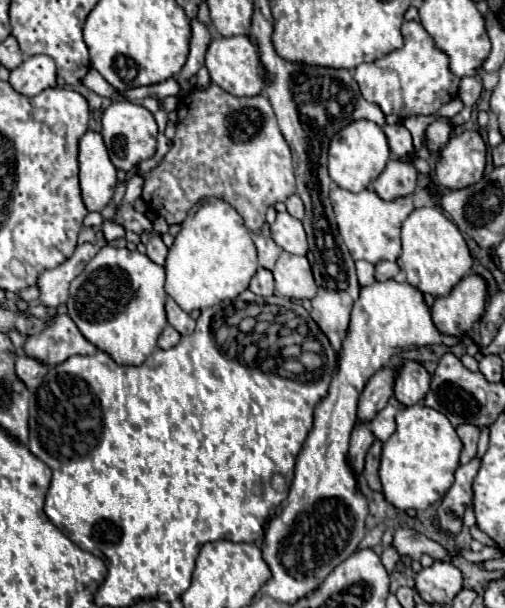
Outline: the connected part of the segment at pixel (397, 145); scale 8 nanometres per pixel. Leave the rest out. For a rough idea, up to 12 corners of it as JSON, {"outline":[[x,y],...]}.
{"outline":[[404,125],[382,127],[392,153],[410,159],[412,137]]}

